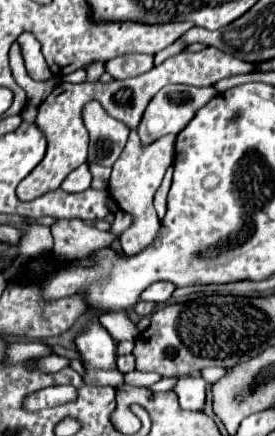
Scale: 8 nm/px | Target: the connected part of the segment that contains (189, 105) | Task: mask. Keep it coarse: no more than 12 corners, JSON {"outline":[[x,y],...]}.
{"outline":[[165,86],[137,126],[149,144],[179,134],[213,88]]}

